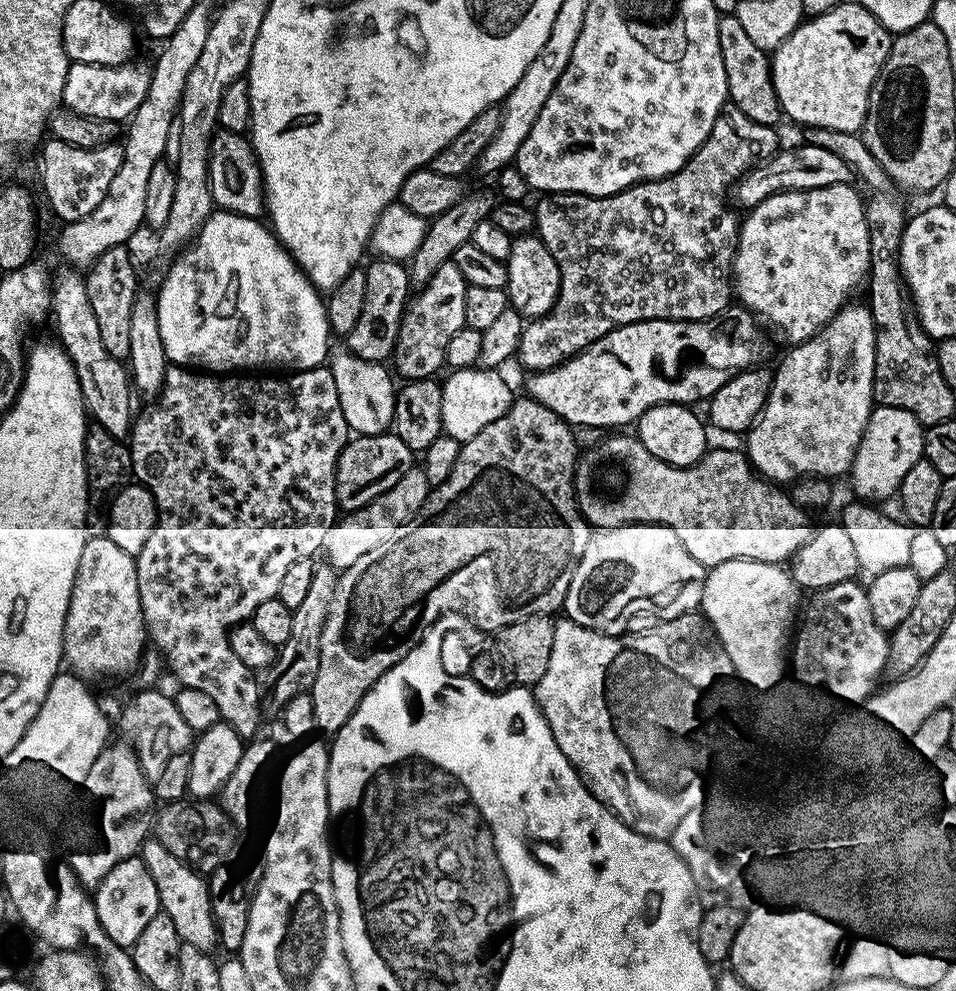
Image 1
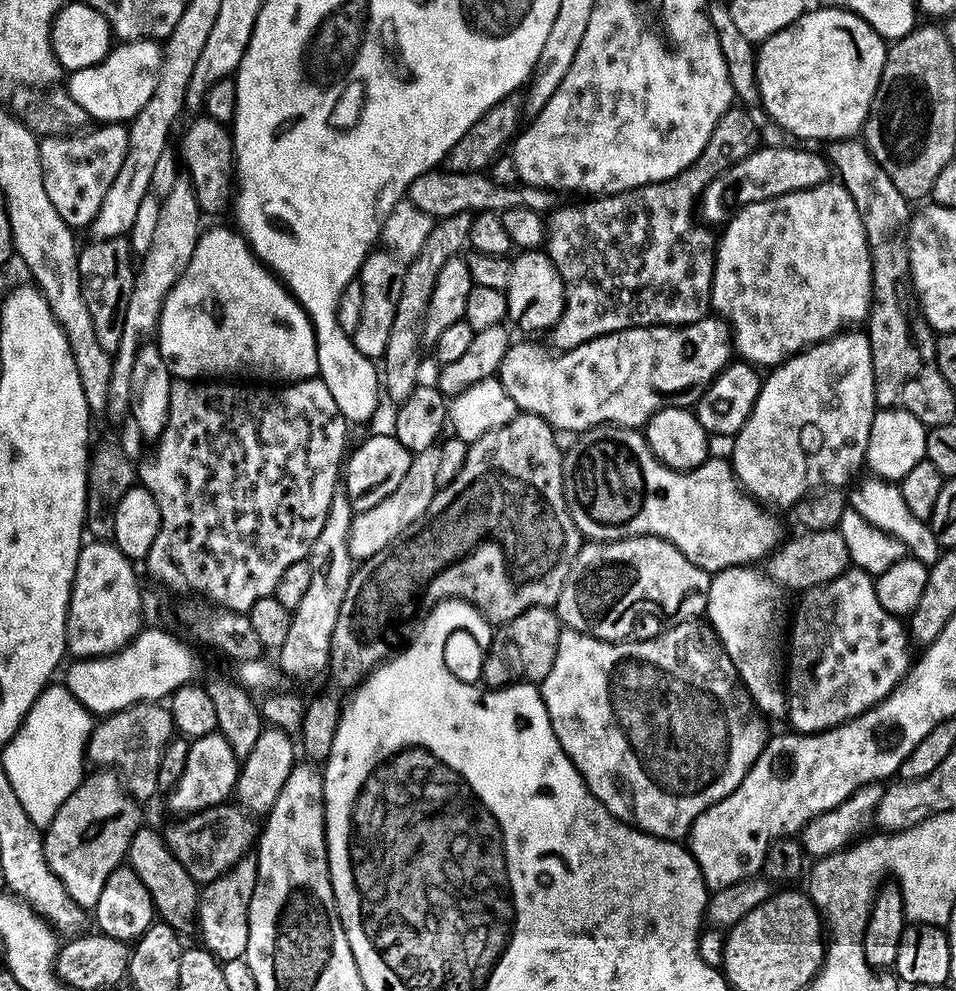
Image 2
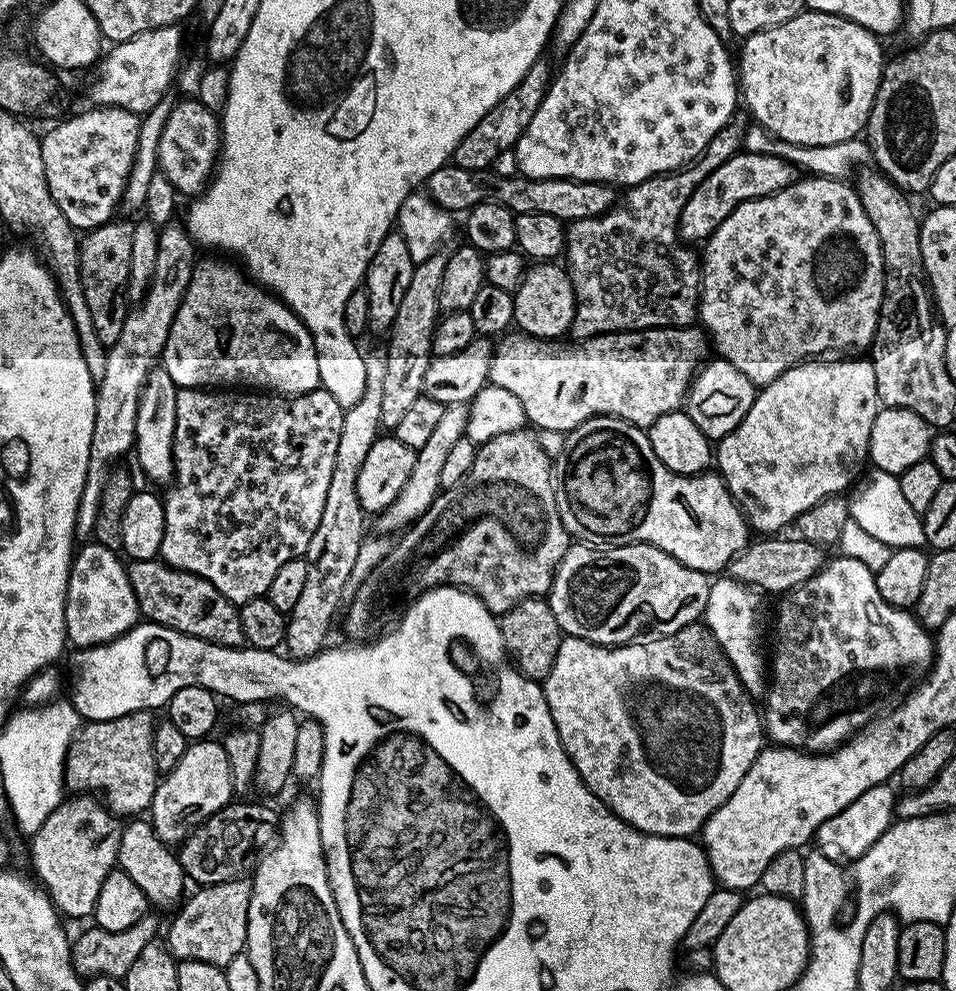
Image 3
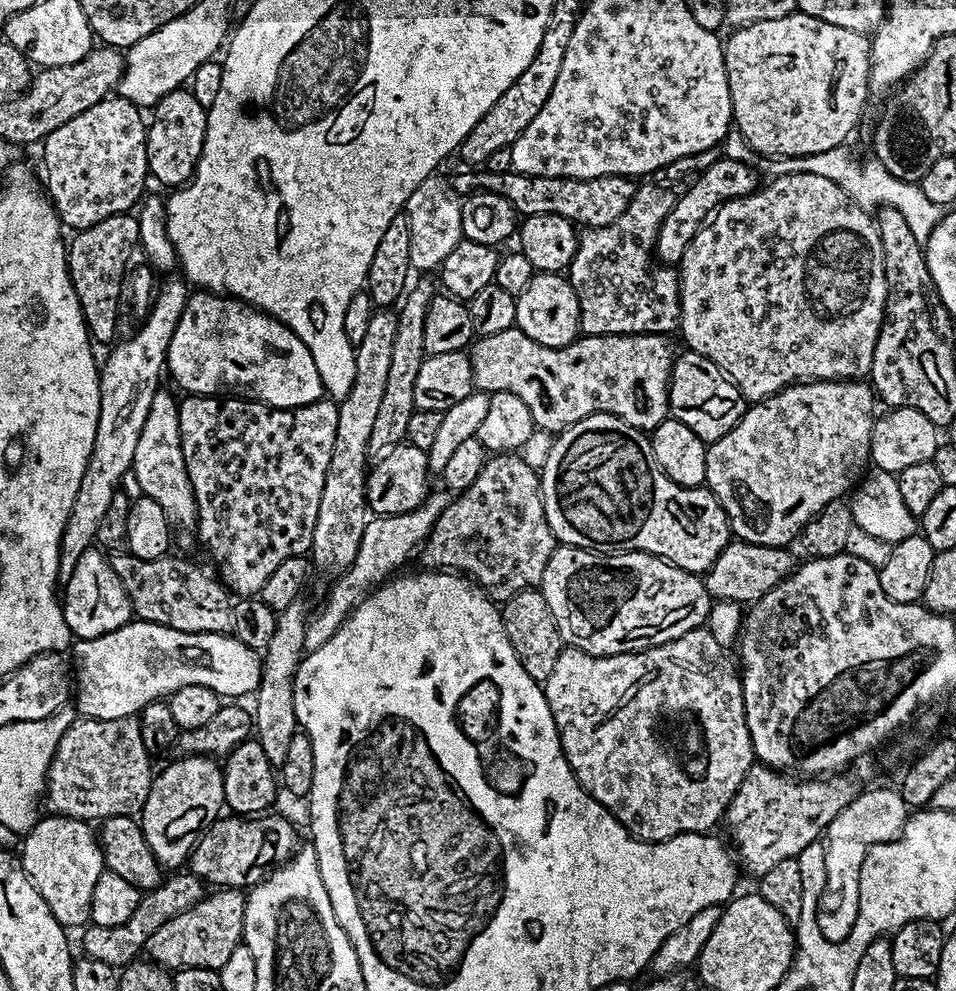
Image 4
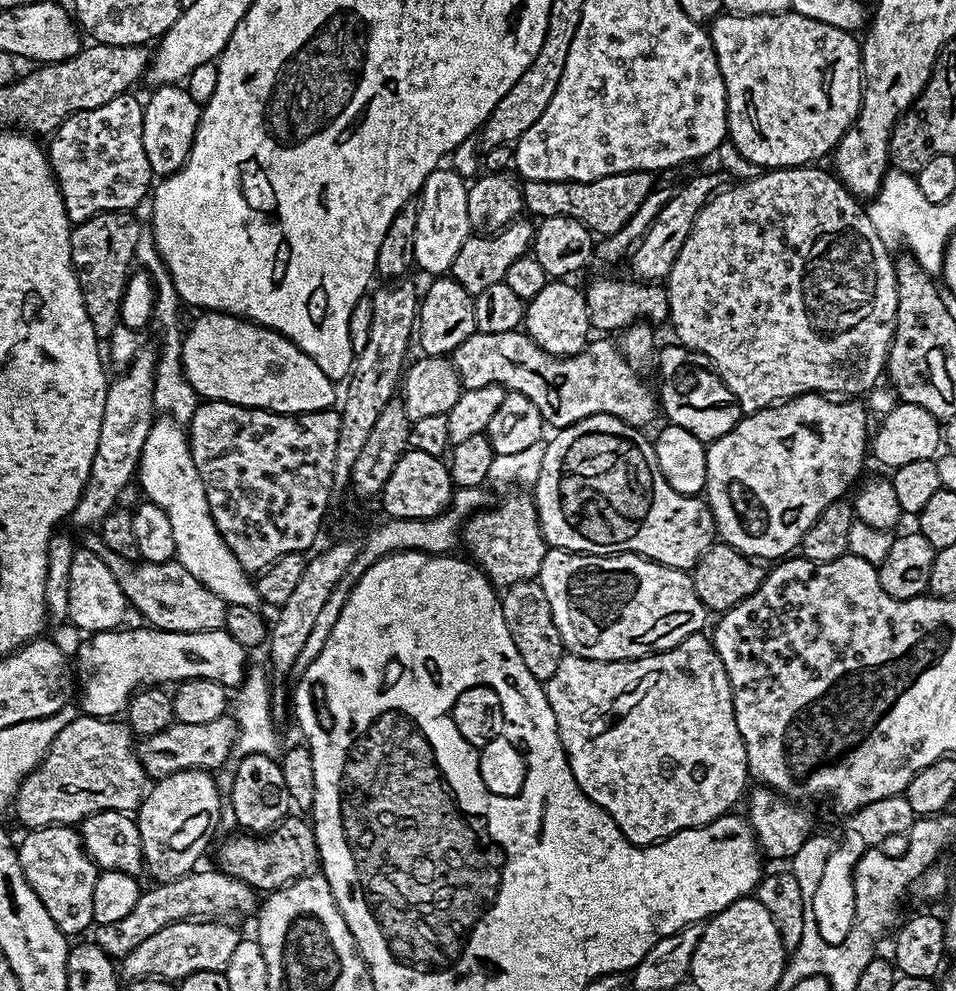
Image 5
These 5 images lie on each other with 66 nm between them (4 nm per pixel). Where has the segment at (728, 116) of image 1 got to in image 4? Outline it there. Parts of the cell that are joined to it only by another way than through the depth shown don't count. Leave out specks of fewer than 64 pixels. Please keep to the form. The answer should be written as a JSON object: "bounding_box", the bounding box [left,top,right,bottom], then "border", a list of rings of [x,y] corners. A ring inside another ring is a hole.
{"bounding_box":[570,182,680,336],"border":[[[644,182],[639,185],[634,194],[634,198],[630,202],[630,206],[626,206],[626,210],[622,214],[622,218],[614,218],[614,222],[610,222],[610,226],[598,226],[597,228],[584,228],[580,232],[580,241],[578,242],[578,250],[574,256],[574,262],[570,269],[570,279],[574,290],[580,299],[580,330],[585,336],[634,336],[646,332],[655,332],[657,334],[672,334],[680,327],[680,278],[675,267],[662,264],[654,259],[656,250],[656,239],[660,233],[662,222],[666,218],[666,214],[670,214],[670,210],[674,210],[674,202],[677,198],[675,191],[671,192],[668,188],[663,188],[660,184],[648,184],[652,182]]]}

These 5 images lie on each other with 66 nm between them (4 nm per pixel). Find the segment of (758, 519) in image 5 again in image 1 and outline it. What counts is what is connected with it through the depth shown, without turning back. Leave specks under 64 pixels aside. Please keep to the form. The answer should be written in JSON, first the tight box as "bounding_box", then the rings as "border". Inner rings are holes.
{"bounding_box":[746,302,876,484],"border":[[[849,302],[815,336],[787,350],[788,357],[773,373],[764,409],[746,434],[746,455],[757,473],[775,484],[790,484],[805,475],[821,478],[847,475],[851,471],[857,447],[874,407],[876,331],[872,312],[867,303]]]}

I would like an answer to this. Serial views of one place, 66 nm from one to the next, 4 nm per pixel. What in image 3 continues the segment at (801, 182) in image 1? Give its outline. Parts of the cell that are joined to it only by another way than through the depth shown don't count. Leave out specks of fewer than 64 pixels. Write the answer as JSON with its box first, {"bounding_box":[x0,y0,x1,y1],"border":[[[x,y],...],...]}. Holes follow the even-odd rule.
{"bounding_box":[679,150,798,246],"border":[[[745,150],[735,152],[730,158],[726,158],[726,162],[722,162],[722,166],[718,166],[718,170],[710,170],[707,178],[694,190],[694,194],[686,198],[686,206],[682,206],[680,215],[679,239],[688,246],[699,245],[711,236],[715,228],[722,226],[722,222],[726,222],[726,218],[730,218],[730,214],[734,214],[734,210],[738,210],[742,202],[766,198],[790,186],[796,179],[798,168],[782,158]]]}

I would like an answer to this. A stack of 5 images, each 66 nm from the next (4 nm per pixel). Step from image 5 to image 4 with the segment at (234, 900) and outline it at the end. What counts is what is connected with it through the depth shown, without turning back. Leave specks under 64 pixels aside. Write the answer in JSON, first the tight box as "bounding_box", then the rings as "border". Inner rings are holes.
{"bounding_box":[82,870,206,966],"border":[[[184,870],[179,874],[169,876],[172,876],[169,880],[167,877],[159,886],[145,891],[141,895],[134,914],[130,914],[130,918],[126,918],[126,922],[122,922],[118,926],[92,924],[85,927],[82,932],[84,935],[83,955],[113,966],[131,964],[147,949],[150,934],[155,934],[166,922],[170,922],[170,918],[178,918],[178,914],[190,910],[190,906],[194,906],[199,900],[204,899],[206,885],[204,881],[192,875],[191,871]]]}

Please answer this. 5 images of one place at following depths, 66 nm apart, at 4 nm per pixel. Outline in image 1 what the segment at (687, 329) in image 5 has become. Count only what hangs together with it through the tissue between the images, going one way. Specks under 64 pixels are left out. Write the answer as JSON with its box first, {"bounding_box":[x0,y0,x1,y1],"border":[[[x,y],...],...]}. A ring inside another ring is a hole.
{"bounding_box":[731,184,870,346],"border":[[[835,184],[834,186],[822,186],[818,190],[806,190],[805,192],[779,192],[766,202],[754,206],[743,217],[740,225],[740,236],[736,239],[736,256],[732,259],[731,283],[734,285],[734,296],[749,312],[755,314],[761,321],[769,320],[778,331],[784,332],[789,345],[795,346],[815,336],[821,328],[826,327],[845,304],[849,303],[852,291],[865,283],[868,275],[868,263],[870,262],[870,238],[868,237],[868,223],[864,213],[864,200],[855,192],[852,184]]]}

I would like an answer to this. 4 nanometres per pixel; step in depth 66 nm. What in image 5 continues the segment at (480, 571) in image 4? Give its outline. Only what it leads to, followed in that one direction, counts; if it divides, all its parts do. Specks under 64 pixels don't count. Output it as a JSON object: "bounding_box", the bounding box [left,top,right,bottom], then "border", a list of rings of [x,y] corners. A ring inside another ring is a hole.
{"bounding_box":[462,495,549,589],"border":[[[531,495],[508,496],[497,508],[488,506],[471,515],[462,525],[462,540],[468,547],[467,555],[497,589],[509,588],[520,580],[539,577],[542,558],[549,546],[540,529],[536,501]]]}

